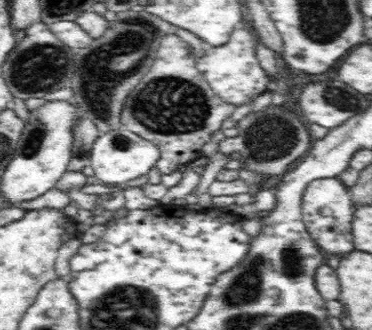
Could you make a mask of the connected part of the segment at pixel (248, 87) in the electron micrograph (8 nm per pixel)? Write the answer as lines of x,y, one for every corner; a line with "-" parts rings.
235,29
228,43
220,47
211,47
204,57
197,59
198,71
204,75
212,91
229,105
238,106
250,103
260,93
273,87
272,79
256,58
256,43
258,43
258,37
254,37
252,31

